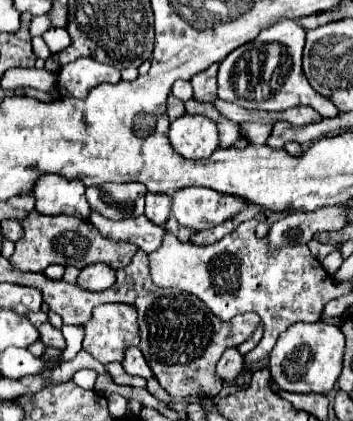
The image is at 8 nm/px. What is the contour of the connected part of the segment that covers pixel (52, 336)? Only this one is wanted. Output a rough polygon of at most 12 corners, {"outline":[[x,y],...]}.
{"outline":[[44,312],[28,314],[46,346],[64,350],[62,332],[48,322]]}

